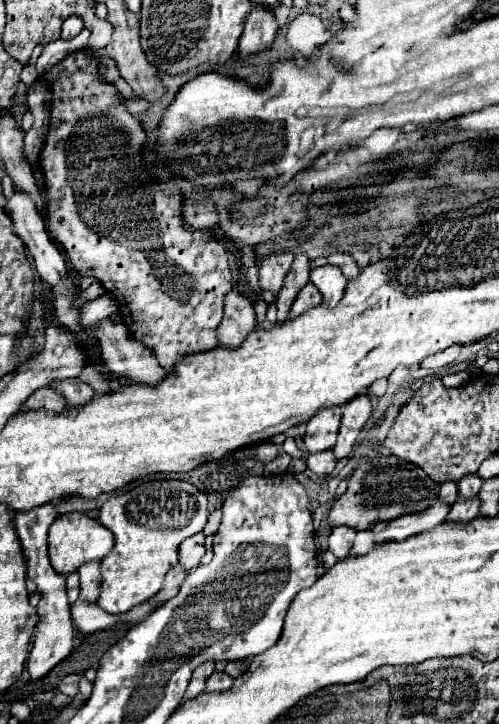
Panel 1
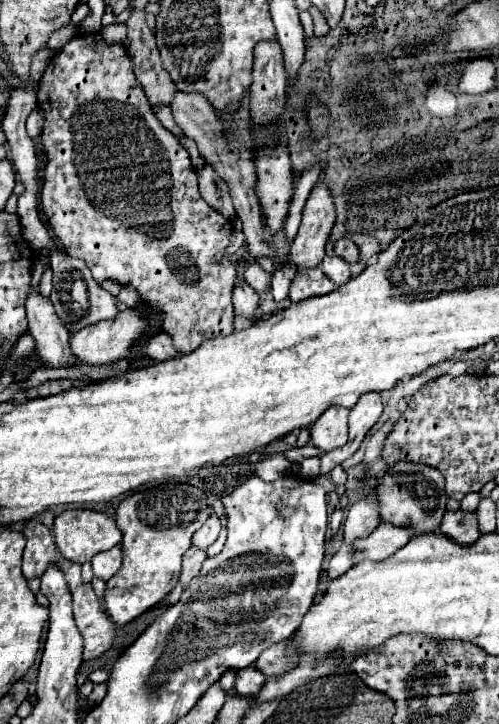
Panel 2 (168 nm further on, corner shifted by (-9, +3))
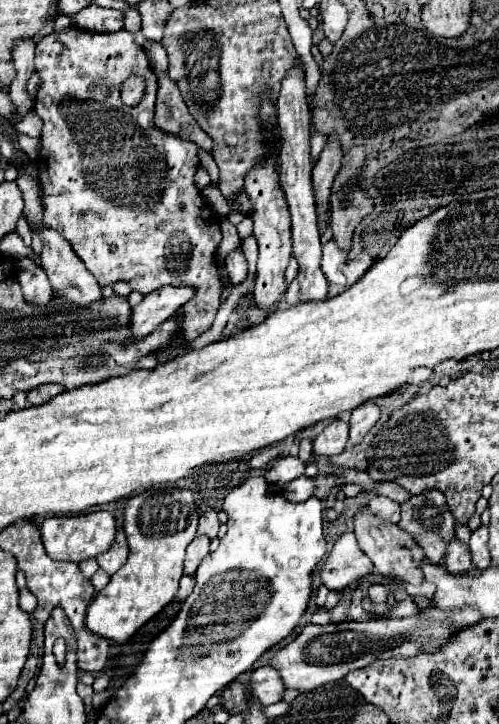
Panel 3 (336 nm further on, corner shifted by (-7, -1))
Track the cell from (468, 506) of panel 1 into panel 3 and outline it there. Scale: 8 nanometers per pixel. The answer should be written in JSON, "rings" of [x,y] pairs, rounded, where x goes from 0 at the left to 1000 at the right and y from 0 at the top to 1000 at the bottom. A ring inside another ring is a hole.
{"rings":[[[908,742],[892,761],[892,780],[900,789],[912,789],[912,791],[940,789],[944,786],[944,764],[940,764],[936,750]]]}

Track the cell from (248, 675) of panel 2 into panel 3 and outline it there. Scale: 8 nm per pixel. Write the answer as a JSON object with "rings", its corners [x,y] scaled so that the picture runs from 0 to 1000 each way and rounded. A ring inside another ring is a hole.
{"rings":[[[531,919],[503,930],[499,957],[507,965],[519,965],[523,974],[543,974],[543,971],[563,968],[567,954],[571,954],[571,949],[547,921]]]}

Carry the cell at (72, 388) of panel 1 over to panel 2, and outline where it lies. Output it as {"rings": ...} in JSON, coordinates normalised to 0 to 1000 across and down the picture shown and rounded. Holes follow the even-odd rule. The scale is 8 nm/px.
{"rings":[[[78,399],[54,402],[54,441],[58,463],[70,468],[74,490],[98,501],[98,507],[150,507],[158,499],[138,482],[138,457],[106,427],[102,413],[86,410]]]}

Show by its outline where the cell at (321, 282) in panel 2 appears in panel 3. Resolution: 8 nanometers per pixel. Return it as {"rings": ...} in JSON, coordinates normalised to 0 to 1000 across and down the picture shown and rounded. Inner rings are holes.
{"rings":[[[591,87],[575,104],[567,106],[559,137],[555,137],[555,156],[559,156],[559,181],[563,181],[563,231],[559,244],[567,264],[575,269],[583,302],[587,302],[587,352],[599,363],[595,383],[579,391],[571,405],[575,421],[591,421],[603,416],[639,416],[655,410],[655,385],[643,374],[643,336],[635,319],[635,297],[631,297],[631,275],[623,258],[623,217],[619,217],[619,189],[623,189],[623,153],[611,131],[611,98],[603,87]]]}

